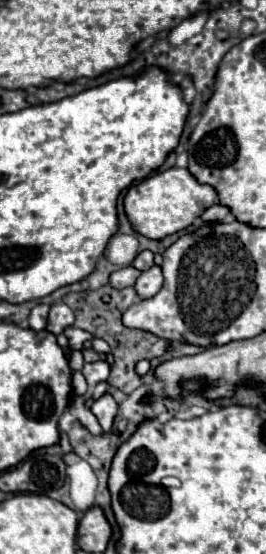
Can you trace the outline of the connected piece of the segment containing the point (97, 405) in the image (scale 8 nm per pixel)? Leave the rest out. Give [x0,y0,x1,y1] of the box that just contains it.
[92,392,118,434]

